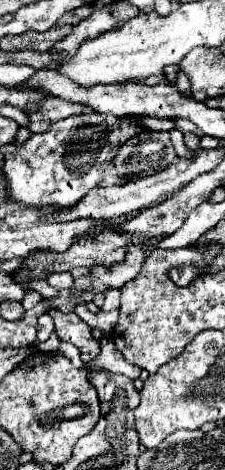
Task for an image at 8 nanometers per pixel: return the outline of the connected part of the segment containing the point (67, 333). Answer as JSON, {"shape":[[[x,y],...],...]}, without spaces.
{"shape":[[[57,308],[47,310],[47,314],[55,320],[55,332],[59,340],[71,342],[73,346],[79,348],[83,362],[93,360],[99,354],[99,342],[91,336],[91,328],[77,318],[77,314],[61,312]]]}

